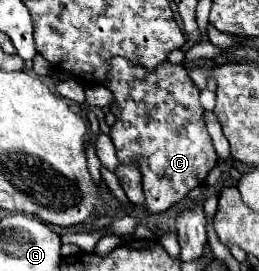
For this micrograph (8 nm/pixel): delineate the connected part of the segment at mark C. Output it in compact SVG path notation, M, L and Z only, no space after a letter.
M121 57L111 61L107 89L111 89L115 95L115 103L111 111L117 115L117 123L111 127L111 139L117 149L117 157L121 163L137 161L141 167L145 215L163 213L173 203L181 201L191 189L199 187L207 179L209 171L217 165L217 153L203 121L203 107L195 95L199 93L199 89L195 87L195 83L191 81L183 65L163 63L155 71L145 71L143 67L129 63L127 59L121 59Z

